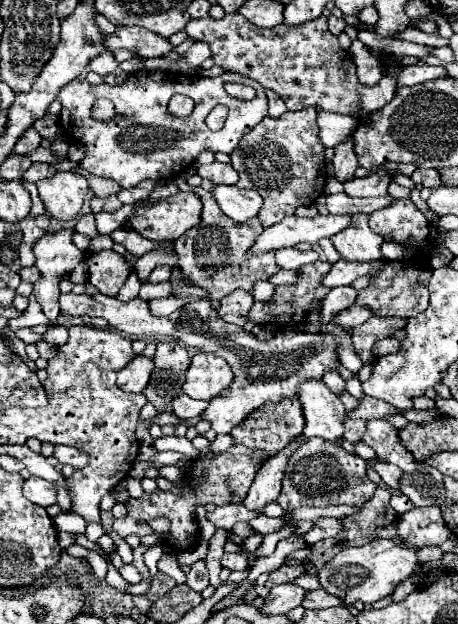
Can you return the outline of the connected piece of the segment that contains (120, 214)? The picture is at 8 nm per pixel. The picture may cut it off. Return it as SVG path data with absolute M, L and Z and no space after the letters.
M122 206L116 212L100 212L94 214L96 218L96 228L100 234L110 234L116 228L120 228L124 224L124 220L134 212L134 206Z

